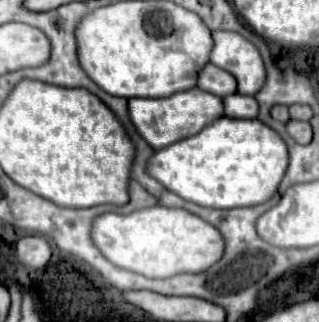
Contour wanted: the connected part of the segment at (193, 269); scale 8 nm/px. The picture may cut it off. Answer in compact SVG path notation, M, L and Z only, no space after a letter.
M163 205L141 209L129 215L101 215L93 225L93 241L111 263L145 277L201 273L215 265L225 253L225 239L219 229L185 209L169 209Z

